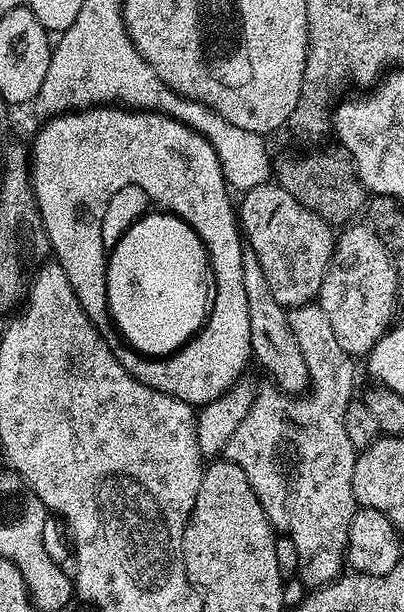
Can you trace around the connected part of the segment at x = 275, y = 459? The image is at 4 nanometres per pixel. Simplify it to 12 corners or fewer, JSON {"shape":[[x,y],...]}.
{"shape":[[318,302],[287,322],[309,391],[254,393],[227,439],[307,586],[357,511],[355,368]]}

